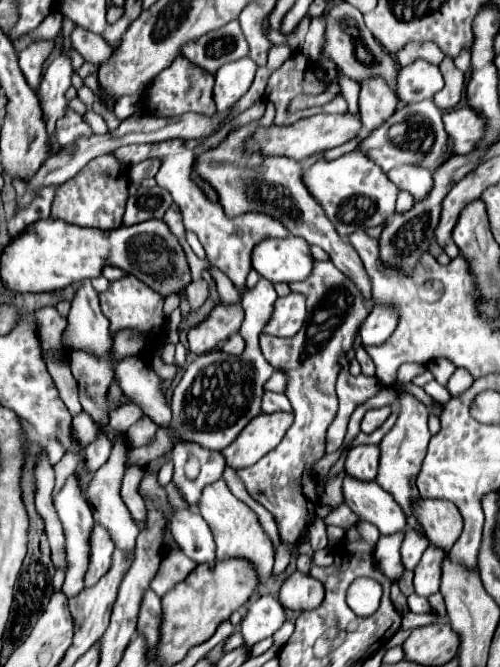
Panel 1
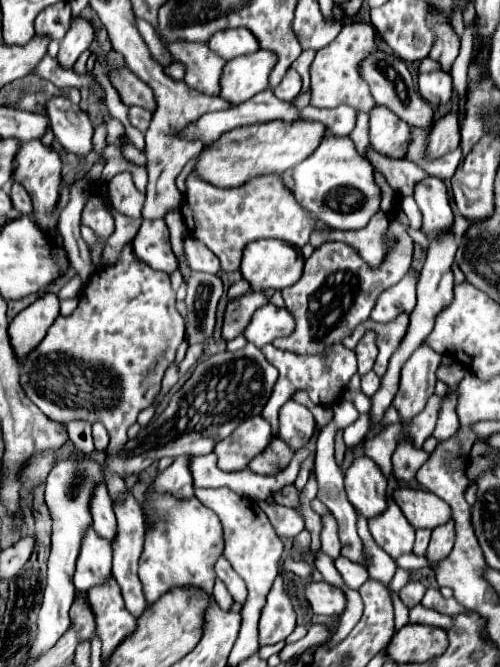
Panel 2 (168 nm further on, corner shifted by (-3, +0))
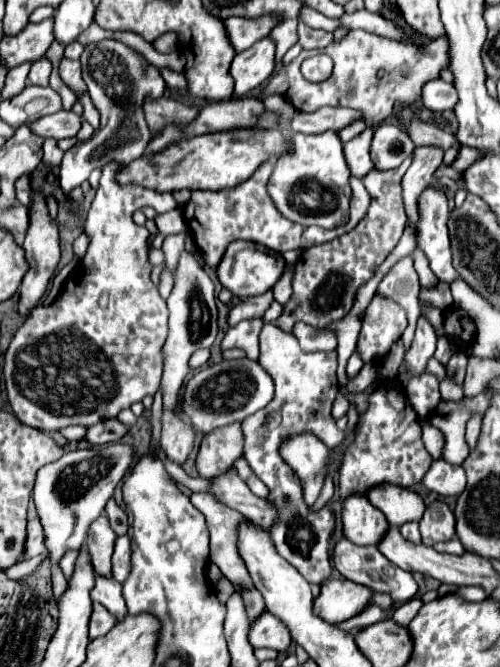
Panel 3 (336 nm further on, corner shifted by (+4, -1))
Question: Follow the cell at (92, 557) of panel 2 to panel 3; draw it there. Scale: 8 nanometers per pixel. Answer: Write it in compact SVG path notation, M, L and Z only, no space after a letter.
M97 576L95 588L91 590L91 598L93 598L93 602L103 604L119 622L129 614L125 600L123 600L123 594L121 594L121 584L111 580L111 578Z

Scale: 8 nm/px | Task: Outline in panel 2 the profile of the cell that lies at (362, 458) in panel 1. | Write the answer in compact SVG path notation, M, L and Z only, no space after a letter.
M366 455L356 457L344 473L344 485L348 501L366 519L380 515L386 509L388 479L380 473L380 467Z

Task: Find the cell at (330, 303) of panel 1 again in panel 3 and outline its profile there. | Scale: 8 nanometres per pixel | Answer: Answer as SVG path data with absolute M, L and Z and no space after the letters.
M407 156L405 162L395 170L371 170L363 178L365 188L371 194L371 206L365 218L351 232L301 252L293 274L293 296L275 322L281 330L291 332L297 320L321 328L333 320L339 320L351 310L357 288L363 286L369 278L373 278L375 268L381 266L387 254L397 246L405 230L407 216L401 204L401 178L411 166L411 158L413 156Z

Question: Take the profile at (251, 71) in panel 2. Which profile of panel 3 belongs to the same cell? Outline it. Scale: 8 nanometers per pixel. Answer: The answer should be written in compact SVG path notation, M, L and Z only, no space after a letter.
M261 38L249 50L235 56L231 76L235 78L235 96L245 96L259 88L275 68L275 46L271 38Z

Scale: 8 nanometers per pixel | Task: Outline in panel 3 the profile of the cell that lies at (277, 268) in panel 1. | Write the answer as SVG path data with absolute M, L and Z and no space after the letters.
M241 240L241 242L231 242L229 250L225 252L225 258L221 258L221 266L217 266L217 278L227 288L233 296L237 298L249 298L257 294L265 294L273 284L281 278L285 268L285 260L281 254L273 254L257 246L255 242Z

